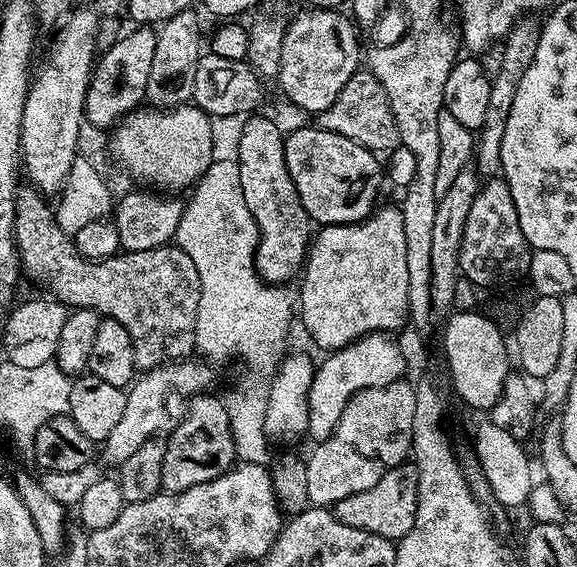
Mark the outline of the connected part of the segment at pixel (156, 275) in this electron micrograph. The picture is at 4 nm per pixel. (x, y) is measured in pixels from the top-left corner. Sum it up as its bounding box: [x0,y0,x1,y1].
[16,186,200,373]

